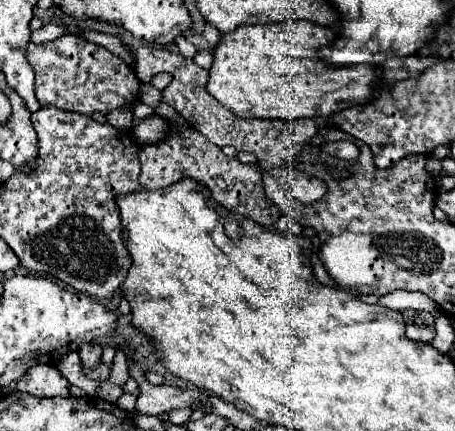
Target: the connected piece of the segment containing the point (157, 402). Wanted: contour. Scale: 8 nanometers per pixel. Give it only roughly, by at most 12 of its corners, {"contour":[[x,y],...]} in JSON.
{"contour":[[132,363],[140,395],[132,413],[160,415],[202,399],[198,389],[148,383],[140,363]]}

